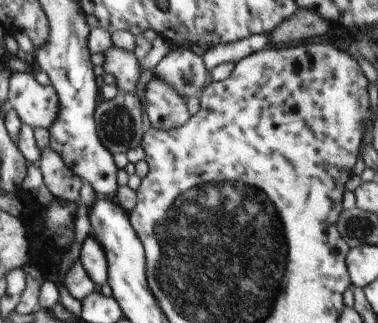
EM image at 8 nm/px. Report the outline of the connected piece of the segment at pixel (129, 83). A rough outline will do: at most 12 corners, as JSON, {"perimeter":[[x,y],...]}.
{"perimeter":[[112,45],[103,68],[117,88],[134,93],[140,78],[134,51]]}

